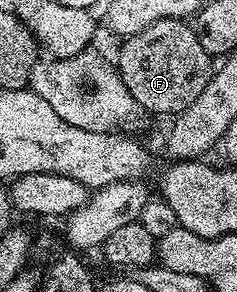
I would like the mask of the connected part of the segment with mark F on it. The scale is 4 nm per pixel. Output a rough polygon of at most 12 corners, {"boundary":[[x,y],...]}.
{"boundary":[[186,20],[125,37],[116,67],[143,113],[173,118],[212,57]]}

